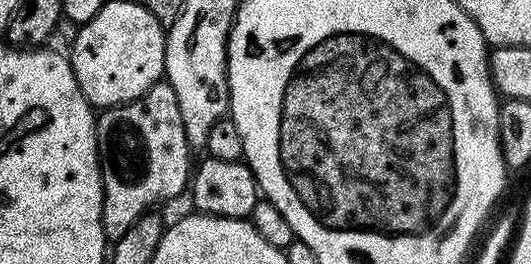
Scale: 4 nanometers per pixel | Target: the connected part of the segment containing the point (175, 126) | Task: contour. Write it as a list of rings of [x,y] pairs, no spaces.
[[[160,80],[137,100],[108,106],[98,115],[95,139],[103,177],[103,231],[108,240],[125,236],[139,217],[158,202],[167,202],[188,189],[193,177],[193,151],[185,136],[177,92]]]

